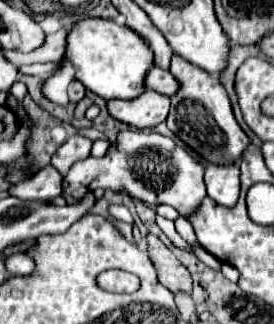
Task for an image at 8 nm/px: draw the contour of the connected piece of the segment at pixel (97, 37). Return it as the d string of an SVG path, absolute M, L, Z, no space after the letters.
M89 18L71 28L63 66L45 82L43 92L51 102L65 104L65 88L71 80L79 80L87 90L103 96L105 100L131 100L145 92L143 82L151 66L155 66L151 46L147 46L147 42L139 38L135 30L131 30L129 26L119 26L113 20Z

